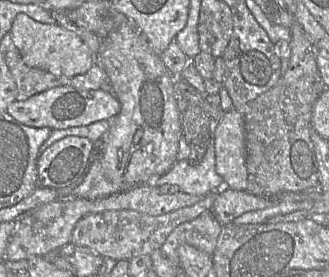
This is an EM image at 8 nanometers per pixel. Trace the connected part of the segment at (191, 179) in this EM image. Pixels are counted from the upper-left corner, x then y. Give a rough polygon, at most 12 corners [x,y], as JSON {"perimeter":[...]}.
{"perimeter":[[215,130],[198,164],[176,161],[152,183],[206,196],[225,186],[216,171]]}

